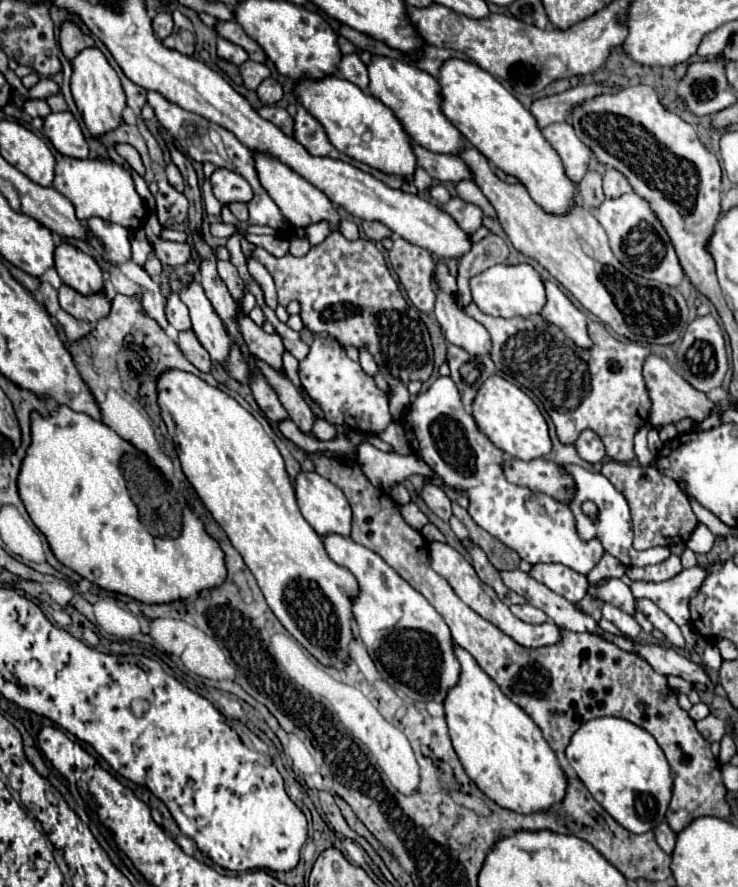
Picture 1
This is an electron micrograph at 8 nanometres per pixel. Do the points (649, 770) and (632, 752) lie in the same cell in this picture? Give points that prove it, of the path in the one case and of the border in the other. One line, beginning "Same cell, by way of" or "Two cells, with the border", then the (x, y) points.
Same cell, by way of (644, 759)

